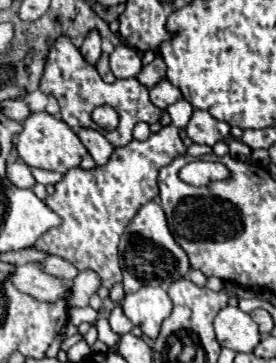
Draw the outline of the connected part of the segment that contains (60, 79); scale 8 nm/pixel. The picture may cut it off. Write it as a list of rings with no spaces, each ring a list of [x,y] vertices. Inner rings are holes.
[[[60,35],[60,39],[54,41],[54,45],[50,47],[48,59],[46,59],[46,67],[44,67],[44,75],[40,79],[40,91],[46,95],[54,95],[60,103],[60,113],[62,119],[76,131],[80,127],[90,127],[90,129],[100,129],[94,121],[92,121],[92,111],[98,105],[110,105],[120,113],[120,125],[114,131],[104,131],[100,129],[100,133],[114,145],[114,147],[124,147],[132,141],[132,129],[136,123],[146,121],[146,123],[156,123],[162,117],[162,111],[152,105],[152,101],[148,99],[148,87],[144,87],[138,79],[122,79],[122,81],[114,81],[114,83],[104,83],[102,77],[98,75],[96,67],[90,65],[80,51],[76,49],[76,45],[72,43],[72,39]]]

